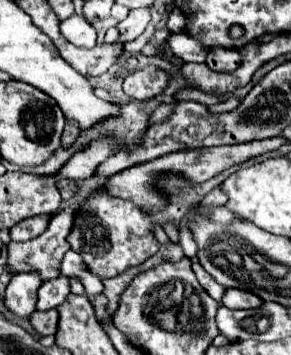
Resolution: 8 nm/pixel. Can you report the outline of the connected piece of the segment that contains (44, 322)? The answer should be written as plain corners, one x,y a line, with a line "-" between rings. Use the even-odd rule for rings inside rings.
47,310
47,312
35,312
31,314
31,326
37,330
39,336
49,336
57,332
57,322
59,322
59,314
55,310

